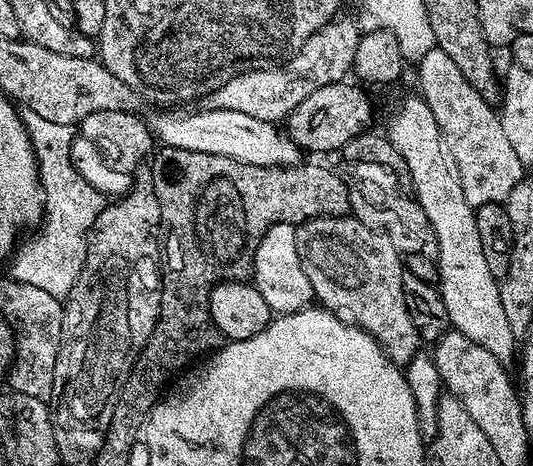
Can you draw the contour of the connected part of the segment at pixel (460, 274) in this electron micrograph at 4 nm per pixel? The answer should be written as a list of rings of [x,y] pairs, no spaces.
[[[413,94],[391,113],[384,134],[405,159],[410,183],[414,186],[413,198],[424,209],[436,233],[437,286],[448,308],[450,326],[464,333],[468,341],[476,341],[476,345],[488,349],[488,353],[492,353],[492,357],[501,363],[513,364],[513,359],[514,362],[516,359],[516,337],[512,333],[512,325],[508,325],[508,317],[504,317],[504,305],[500,305],[499,280],[492,269],[488,269],[488,261],[484,261],[480,232],[476,230],[475,208],[470,207],[464,197],[464,185],[460,185],[458,171],[450,162],[450,154],[446,152],[440,125],[436,125],[432,109],[428,109],[421,94]]]

